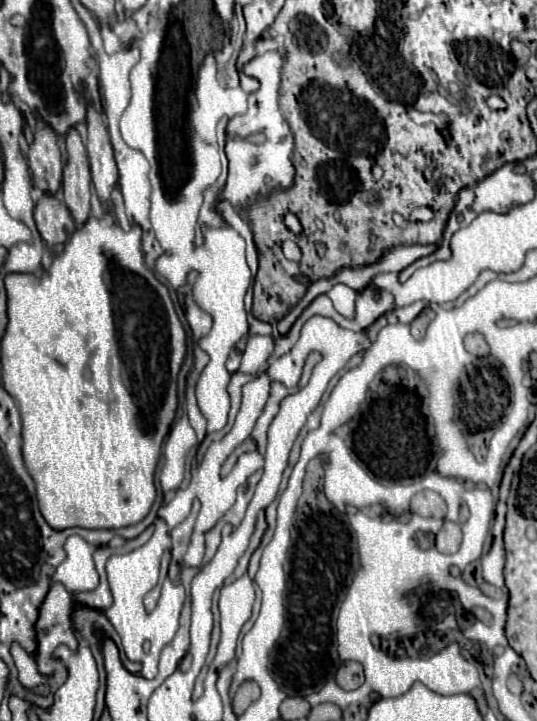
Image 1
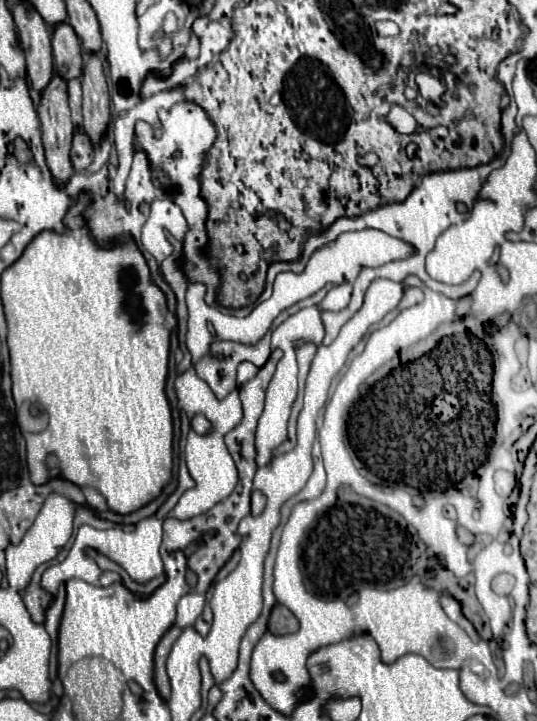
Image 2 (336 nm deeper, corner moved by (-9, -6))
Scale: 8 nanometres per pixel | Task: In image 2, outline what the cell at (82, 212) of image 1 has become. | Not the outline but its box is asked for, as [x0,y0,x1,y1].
[51,21,83,81]

